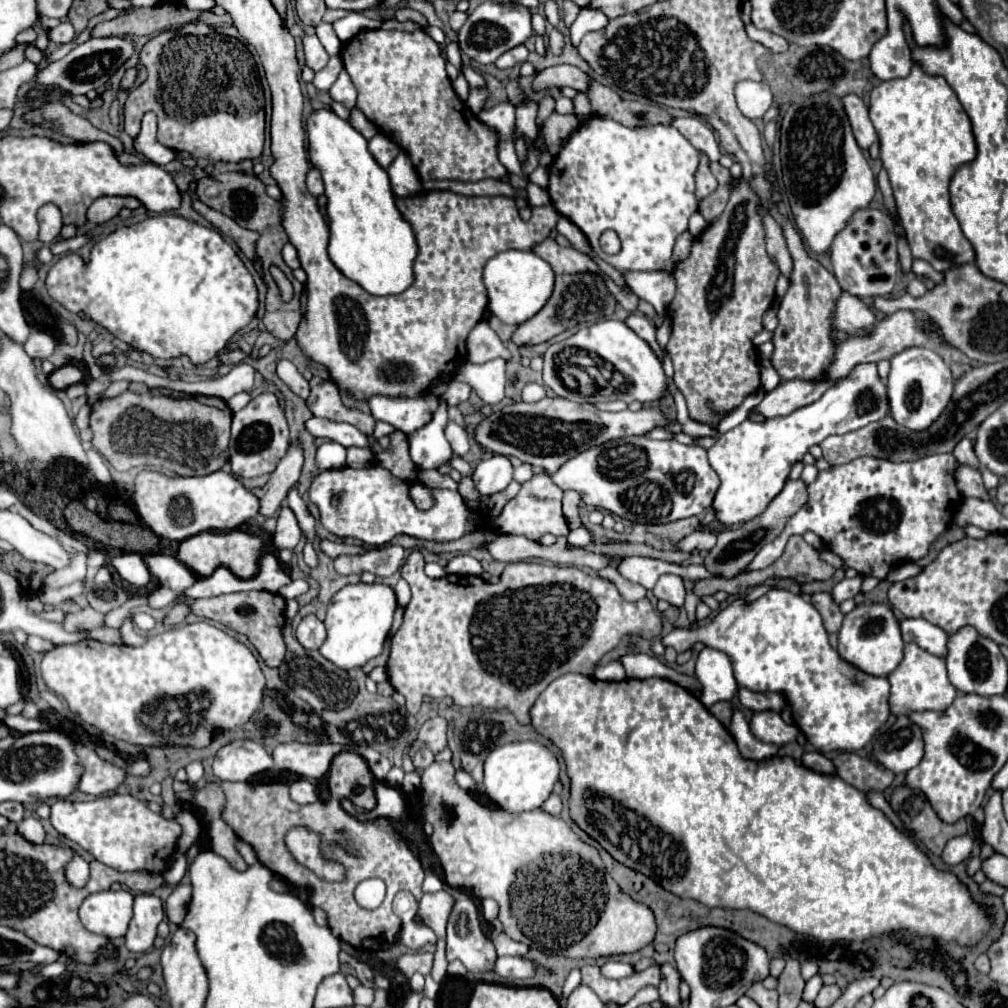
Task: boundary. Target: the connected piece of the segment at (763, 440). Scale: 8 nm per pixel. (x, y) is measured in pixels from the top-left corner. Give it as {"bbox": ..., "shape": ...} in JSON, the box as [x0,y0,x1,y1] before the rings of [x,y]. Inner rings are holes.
{"bbox":[709,364,887,526],"shape":[[[875,364],[857,366],[851,376],[831,386],[817,402],[795,410],[783,418],[765,422],[745,420],[725,432],[709,450],[709,464],[721,478],[721,486],[713,500],[715,520],[725,526],[739,526],[759,516],[767,504],[783,490],[791,468],[803,460],[813,444],[821,444],[831,434],[847,434],[887,416],[885,382],[877,376]]]}

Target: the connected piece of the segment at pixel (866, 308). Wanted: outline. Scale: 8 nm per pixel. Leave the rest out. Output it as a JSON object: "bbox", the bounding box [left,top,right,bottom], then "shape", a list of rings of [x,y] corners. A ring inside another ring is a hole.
{"bbox":[831,292,877,346],"shape":[[[841,292],[835,302],[833,318],[831,318],[831,340],[835,346],[843,344],[847,338],[867,336],[871,334],[877,318],[873,306],[865,304],[861,298]]]}

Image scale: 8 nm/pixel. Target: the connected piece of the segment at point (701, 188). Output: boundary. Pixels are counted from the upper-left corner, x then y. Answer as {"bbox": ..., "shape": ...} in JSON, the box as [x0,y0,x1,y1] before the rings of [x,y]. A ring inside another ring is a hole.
{"bbox":[695,154,717,200],"shape":[[[701,154],[701,162],[695,172],[695,184],[697,184],[697,190],[695,190],[697,200],[709,196],[717,188],[717,180],[713,178],[713,174],[709,170],[709,158],[705,154]]]}

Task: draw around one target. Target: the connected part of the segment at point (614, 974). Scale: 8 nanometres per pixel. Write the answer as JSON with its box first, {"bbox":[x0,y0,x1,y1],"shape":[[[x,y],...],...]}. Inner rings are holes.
{"bbox":[601,962,635,978],"shape":[[[607,962],[601,972],[607,976],[607,978],[627,978],[631,976],[635,970],[629,966],[629,964],[623,964],[623,962]]]}

